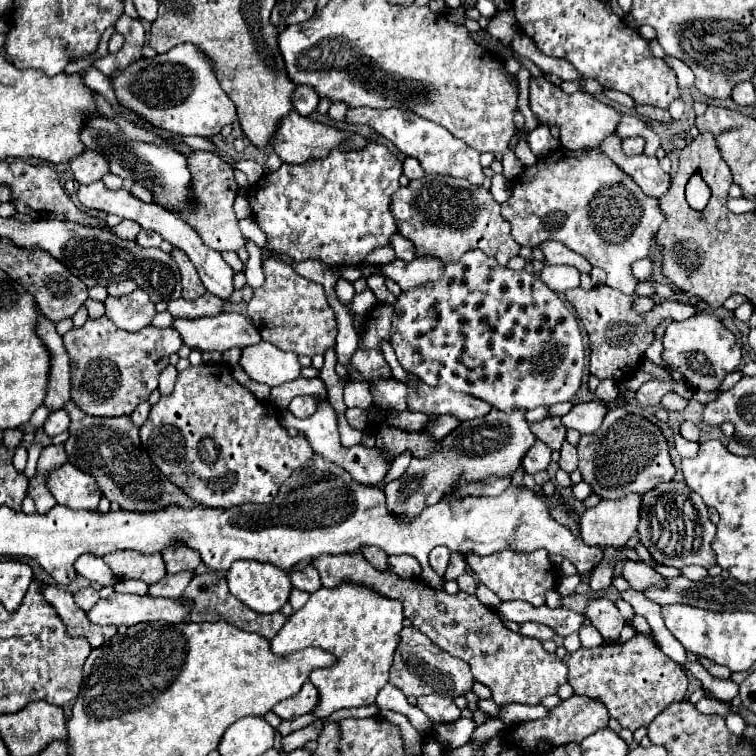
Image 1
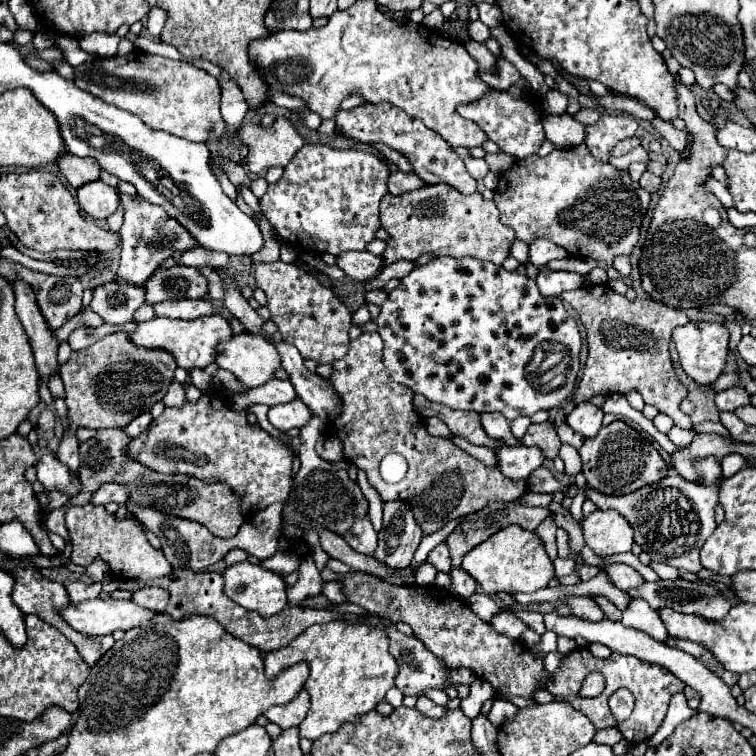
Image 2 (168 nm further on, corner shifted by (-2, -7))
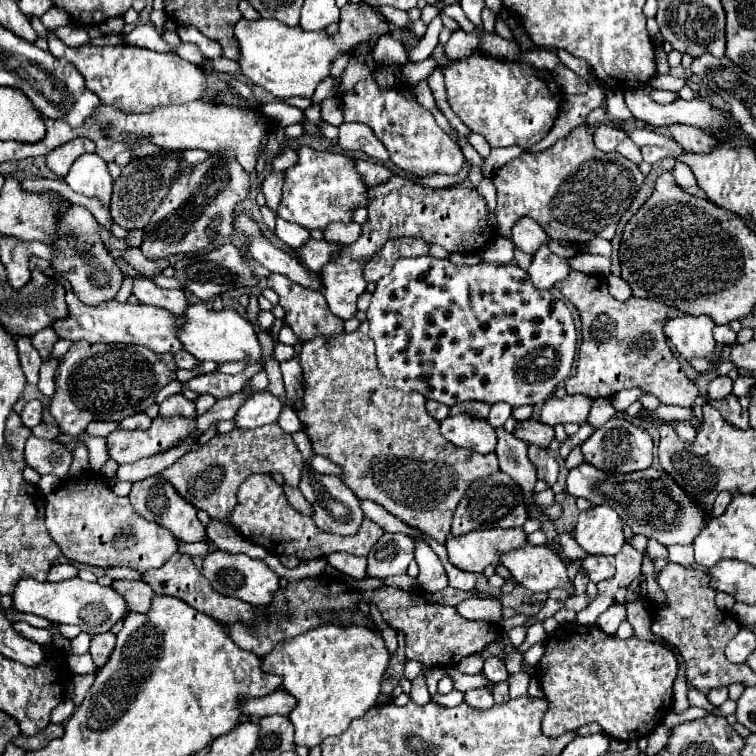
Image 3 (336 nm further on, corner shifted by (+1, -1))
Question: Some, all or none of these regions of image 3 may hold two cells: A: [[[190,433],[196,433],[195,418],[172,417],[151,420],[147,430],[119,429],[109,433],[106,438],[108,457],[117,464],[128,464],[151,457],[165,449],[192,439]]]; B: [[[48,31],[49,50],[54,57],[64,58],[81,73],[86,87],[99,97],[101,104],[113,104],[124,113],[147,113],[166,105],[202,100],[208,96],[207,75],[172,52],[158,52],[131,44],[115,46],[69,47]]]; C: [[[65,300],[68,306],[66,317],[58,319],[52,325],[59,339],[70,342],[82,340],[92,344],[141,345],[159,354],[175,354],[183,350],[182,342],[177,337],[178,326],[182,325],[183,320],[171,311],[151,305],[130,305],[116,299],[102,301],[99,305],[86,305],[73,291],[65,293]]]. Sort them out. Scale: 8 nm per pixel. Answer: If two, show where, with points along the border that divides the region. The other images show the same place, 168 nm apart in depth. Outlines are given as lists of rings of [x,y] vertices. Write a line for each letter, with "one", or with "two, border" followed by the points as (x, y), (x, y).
A: one
B: one
C: one

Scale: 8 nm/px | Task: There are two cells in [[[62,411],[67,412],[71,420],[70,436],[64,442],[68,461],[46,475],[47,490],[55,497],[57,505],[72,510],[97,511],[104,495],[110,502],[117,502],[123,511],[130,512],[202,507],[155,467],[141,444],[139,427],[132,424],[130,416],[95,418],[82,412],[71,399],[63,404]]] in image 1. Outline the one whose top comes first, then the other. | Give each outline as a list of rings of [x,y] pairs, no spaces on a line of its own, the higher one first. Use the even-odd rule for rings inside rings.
[[[71,399],[63,404],[62,411],[67,412],[71,420],[70,436],[64,442],[68,462],[94,476],[103,495],[110,502],[117,502],[123,511],[158,512],[170,507],[202,507],[155,467],[141,444],[139,427],[132,424],[130,416],[95,418],[82,412]]]
[[[68,461],[46,475],[46,487],[57,500],[57,505],[72,510],[97,511],[103,496],[95,477]]]

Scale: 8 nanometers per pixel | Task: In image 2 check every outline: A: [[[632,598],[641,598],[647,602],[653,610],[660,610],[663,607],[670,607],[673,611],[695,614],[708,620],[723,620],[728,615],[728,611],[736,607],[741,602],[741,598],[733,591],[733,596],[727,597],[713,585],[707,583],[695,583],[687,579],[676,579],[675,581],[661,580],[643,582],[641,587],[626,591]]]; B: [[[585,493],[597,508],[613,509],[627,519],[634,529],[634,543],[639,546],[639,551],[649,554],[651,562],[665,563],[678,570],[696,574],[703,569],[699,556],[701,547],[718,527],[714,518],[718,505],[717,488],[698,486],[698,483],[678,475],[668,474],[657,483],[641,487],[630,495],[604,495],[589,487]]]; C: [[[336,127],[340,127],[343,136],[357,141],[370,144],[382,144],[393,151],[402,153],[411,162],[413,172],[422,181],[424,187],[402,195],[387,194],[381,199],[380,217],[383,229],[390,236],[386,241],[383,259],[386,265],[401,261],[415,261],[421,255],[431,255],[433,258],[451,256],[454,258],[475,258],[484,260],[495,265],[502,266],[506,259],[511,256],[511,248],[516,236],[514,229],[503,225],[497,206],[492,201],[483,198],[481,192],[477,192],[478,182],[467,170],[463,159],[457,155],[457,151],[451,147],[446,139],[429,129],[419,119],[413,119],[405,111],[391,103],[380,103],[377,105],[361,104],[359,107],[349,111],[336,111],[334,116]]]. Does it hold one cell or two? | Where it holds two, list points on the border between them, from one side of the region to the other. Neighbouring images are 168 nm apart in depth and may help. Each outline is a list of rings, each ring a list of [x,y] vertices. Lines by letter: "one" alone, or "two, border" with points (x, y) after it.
A: one
B: one
C: two, border (425, 184), (443, 182), (454, 186), (462, 193), (476, 192)

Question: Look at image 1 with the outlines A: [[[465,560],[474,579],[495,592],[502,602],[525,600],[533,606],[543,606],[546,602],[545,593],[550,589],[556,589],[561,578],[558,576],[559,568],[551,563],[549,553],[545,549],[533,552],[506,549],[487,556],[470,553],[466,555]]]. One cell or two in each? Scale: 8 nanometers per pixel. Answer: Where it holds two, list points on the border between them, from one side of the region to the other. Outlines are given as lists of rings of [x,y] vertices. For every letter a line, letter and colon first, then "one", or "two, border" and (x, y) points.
A: one

